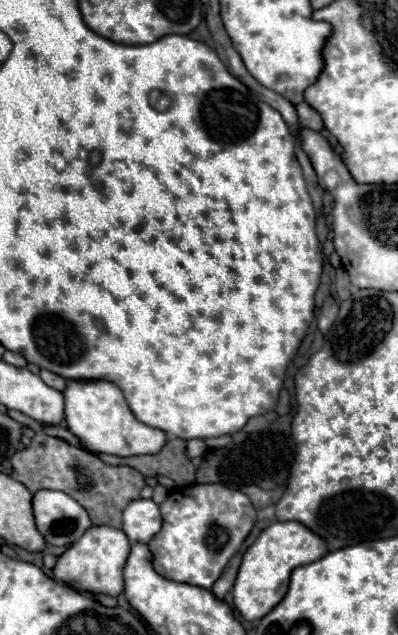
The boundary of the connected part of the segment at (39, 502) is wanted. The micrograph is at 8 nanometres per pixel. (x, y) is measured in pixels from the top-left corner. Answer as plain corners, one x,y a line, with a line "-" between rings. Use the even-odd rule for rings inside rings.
39,490
33,494
35,524
47,544
69,546
91,526
85,508
59,490

